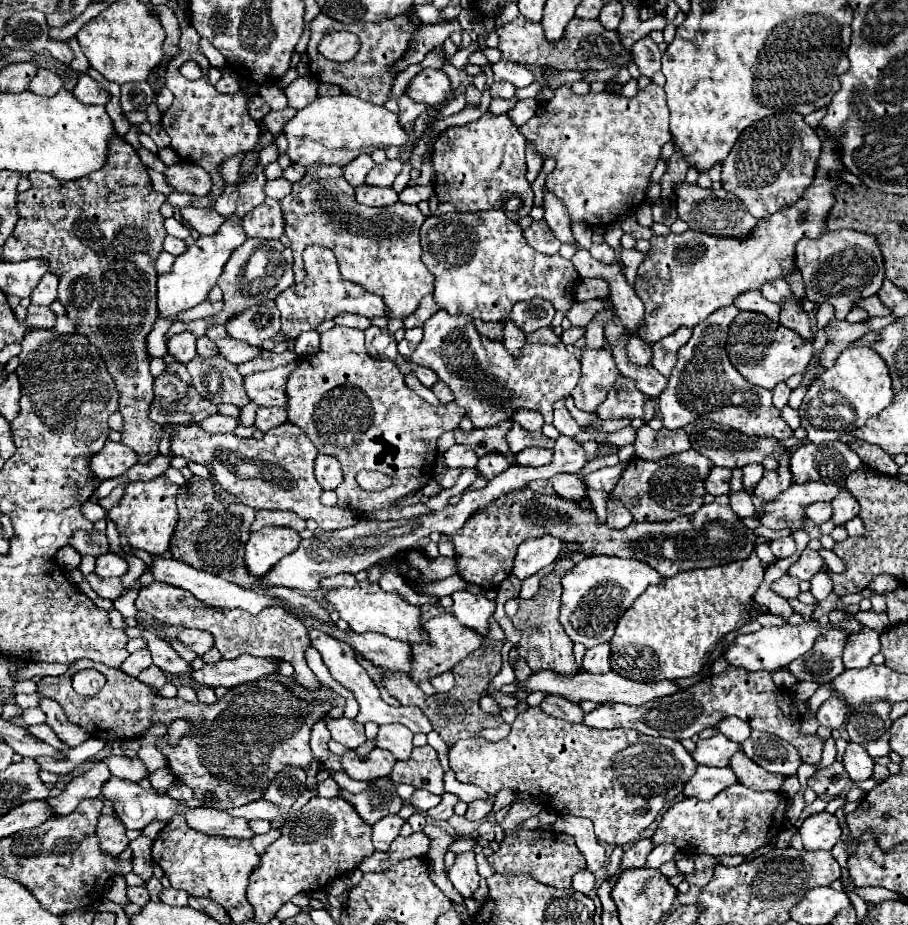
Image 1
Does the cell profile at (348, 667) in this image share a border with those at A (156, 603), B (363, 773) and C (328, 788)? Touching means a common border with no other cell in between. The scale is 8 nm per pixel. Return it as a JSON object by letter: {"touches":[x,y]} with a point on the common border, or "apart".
{"A":{"touches":[309,638]},"B":"apart","C":"apart"}

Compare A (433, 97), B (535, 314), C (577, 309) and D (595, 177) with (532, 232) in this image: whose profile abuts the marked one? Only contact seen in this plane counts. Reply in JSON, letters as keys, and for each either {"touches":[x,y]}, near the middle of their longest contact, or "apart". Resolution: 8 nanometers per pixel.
{"A":"apart","B":"apart","C":"apart","D":"apart"}

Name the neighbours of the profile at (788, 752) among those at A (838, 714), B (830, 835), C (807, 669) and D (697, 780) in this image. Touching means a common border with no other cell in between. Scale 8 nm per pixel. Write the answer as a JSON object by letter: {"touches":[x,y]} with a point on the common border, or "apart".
{"A":"apart","B":"apart","C":"apart","D":"apart"}

